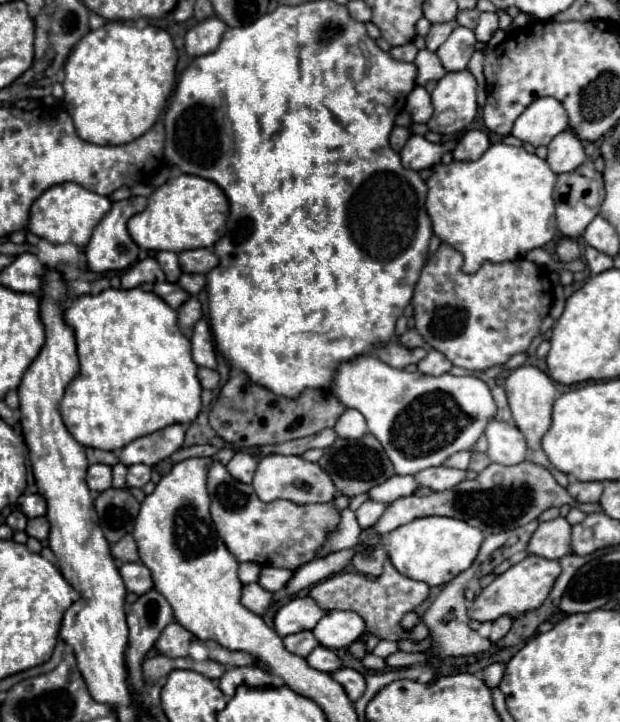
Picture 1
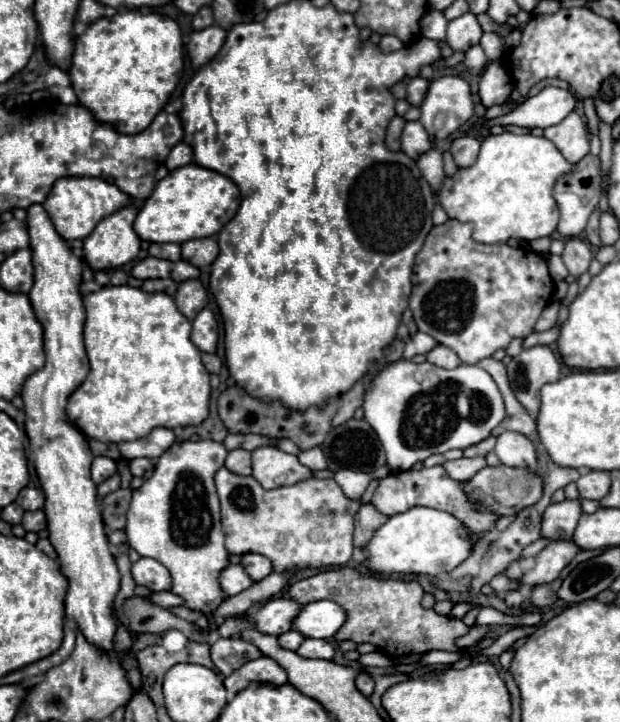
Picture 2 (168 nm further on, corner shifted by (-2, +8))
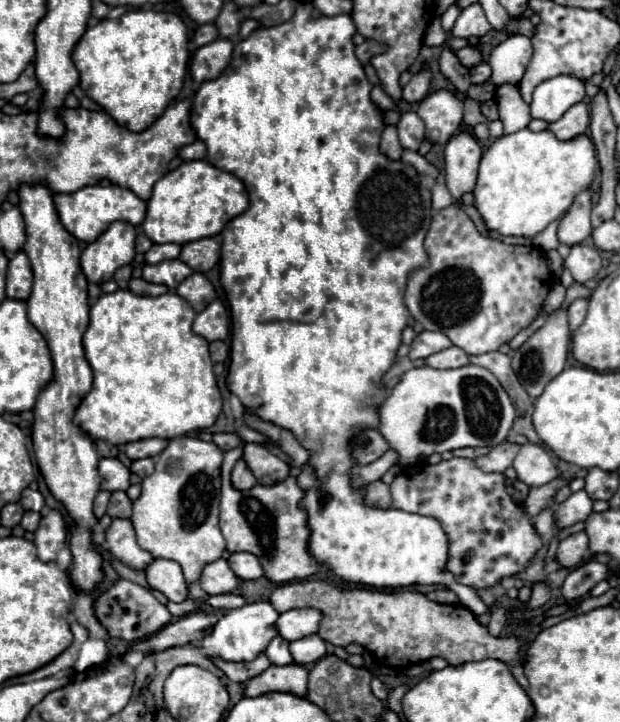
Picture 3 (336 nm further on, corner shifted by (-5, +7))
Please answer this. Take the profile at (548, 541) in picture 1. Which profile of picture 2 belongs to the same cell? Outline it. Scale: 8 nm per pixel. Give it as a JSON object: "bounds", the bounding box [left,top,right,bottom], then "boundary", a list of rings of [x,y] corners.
{"bounds":[542,499,580,541],"boundary":[[[564,499],[562,503],[552,503],[542,517],[542,537],[548,537],[552,541],[570,539],[580,515],[580,499]]]}

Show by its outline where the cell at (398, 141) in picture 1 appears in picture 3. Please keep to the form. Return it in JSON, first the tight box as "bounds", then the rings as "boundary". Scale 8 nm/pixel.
{"bounds":[381,126,403,160],"boundary":[[[385,126],[381,134],[381,152],[393,160],[399,160],[403,154],[403,148],[397,138],[397,128],[395,126]]]}

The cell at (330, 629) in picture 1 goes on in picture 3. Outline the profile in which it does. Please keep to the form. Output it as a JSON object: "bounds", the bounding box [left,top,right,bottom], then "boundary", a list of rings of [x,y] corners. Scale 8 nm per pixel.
{"bounds":[277,608,323,642],"boundary":[[[299,608],[299,610],[289,610],[283,612],[281,618],[277,620],[279,634],[293,642],[311,634],[317,634],[323,622],[323,614],[315,608]]]}

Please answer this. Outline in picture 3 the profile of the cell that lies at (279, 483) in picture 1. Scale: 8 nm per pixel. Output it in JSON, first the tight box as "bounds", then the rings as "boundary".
{"bounds":[243,444,291,486],"boundary":[[[245,444],[243,458],[251,468],[253,476],[257,478],[257,482],[265,486],[283,482],[291,472],[289,464],[285,464],[273,452],[269,452],[265,446],[259,446],[259,444]]]}

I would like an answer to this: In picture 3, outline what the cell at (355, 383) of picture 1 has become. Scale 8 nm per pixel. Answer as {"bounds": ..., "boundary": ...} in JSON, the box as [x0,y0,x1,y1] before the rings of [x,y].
{"bounds":[377,364,515,466],"boundary":[[[467,364],[455,370],[437,370],[431,366],[411,368],[395,384],[393,392],[387,394],[383,404],[379,404],[377,412],[379,432],[389,442],[389,448],[399,454],[399,466],[411,466],[435,452],[443,454],[445,450],[457,450],[465,446],[497,446],[507,438],[515,420],[515,408],[503,386],[489,370],[475,364]]]}

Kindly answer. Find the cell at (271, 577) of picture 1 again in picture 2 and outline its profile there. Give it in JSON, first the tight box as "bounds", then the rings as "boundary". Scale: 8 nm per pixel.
{"bounds":[240,553,272,581],"boundary":[[[244,553],[240,565],[246,569],[246,573],[252,577],[252,581],[260,581],[266,575],[272,573],[272,563],[270,559],[258,555],[258,553]]]}

